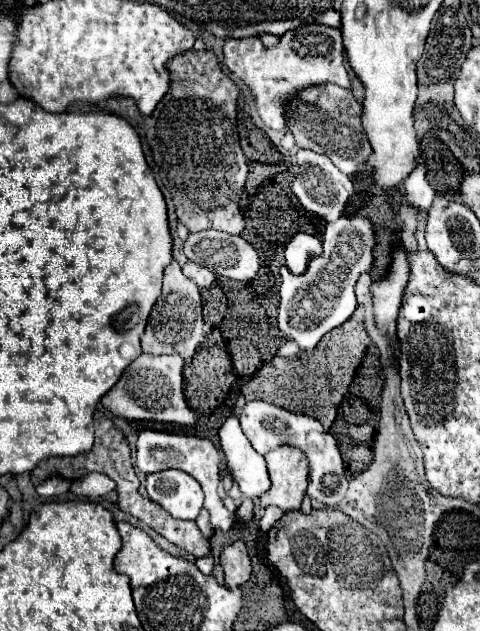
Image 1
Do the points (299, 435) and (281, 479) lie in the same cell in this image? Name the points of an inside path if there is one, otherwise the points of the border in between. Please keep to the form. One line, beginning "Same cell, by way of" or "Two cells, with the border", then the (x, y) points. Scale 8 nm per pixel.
Two cells, with the border (265, 455), (281, 445), (292, 445), (303, 450), (309, 460), (308, 487)

